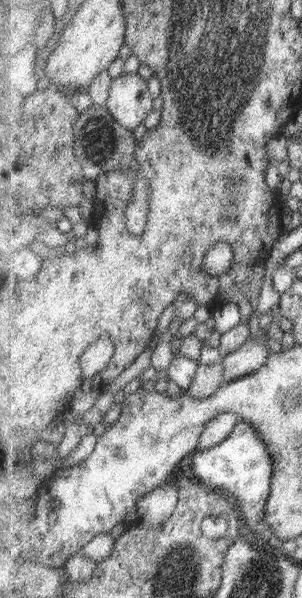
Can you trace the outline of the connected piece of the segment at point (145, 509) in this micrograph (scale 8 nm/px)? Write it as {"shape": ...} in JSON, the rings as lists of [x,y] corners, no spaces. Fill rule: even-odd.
{"shape":[[[178,485],[156,487],[138,501],[137,513],[141,523],[153,527],[167,521],[175,513],[179,500]]]}

